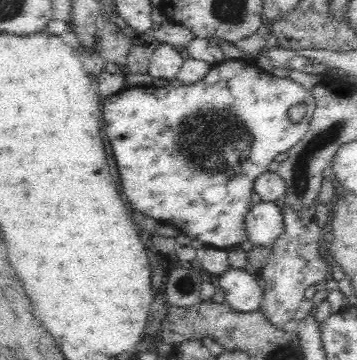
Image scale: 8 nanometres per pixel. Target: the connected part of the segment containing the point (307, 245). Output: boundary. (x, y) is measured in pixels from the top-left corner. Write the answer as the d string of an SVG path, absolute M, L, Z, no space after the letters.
M317 200L303 209L293 209L290 205L279 202L283 231L271 243L268 262L261 267L265 286L260 309L269 318L269 321L282 327L291 320L295 311L299 309L303 294L308 287L317 283L326 282L329 277L329 265L322 258L324 246L321 240L322 232L315 225L315 206Z

